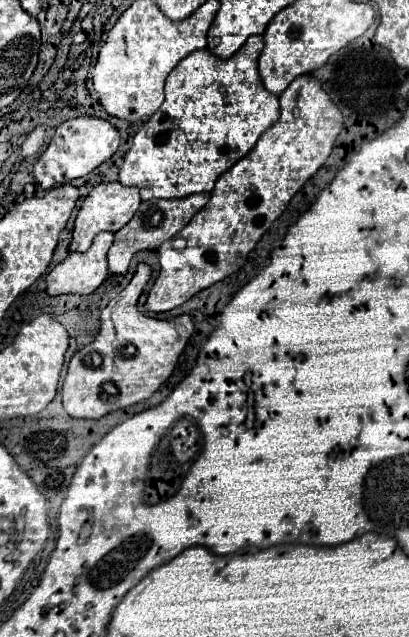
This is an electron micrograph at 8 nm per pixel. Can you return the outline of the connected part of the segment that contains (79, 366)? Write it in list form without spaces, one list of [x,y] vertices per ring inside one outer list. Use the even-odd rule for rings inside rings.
[[[138,264],[130,284],[102,310],[100,332],[94,342],[72,356],[62,384],[62,404],[72,418],[102,418],[118,408],[148,400],[172,374],[178,356],[194,332],[192,318],[182,314],[172,320],[158,320],[140,314],[136,304],[148,280],[150,266]],[[92,352],[102,356],[102,364],[98,368],[90,362]]]

